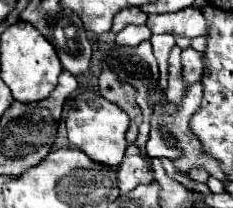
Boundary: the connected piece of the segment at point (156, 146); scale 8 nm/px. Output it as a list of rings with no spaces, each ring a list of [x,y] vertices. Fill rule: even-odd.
[[[156,124],[152,126],[150,142],[146,144],[146,150],[148,150],[150,156],[166,156],[166,158],[170,158],[170,160],[180,154],[180,150],[174,148],[174,142],[168,142],[168,140],[164,140],[164,138],[160,136],[160,130],[158,130]]]

